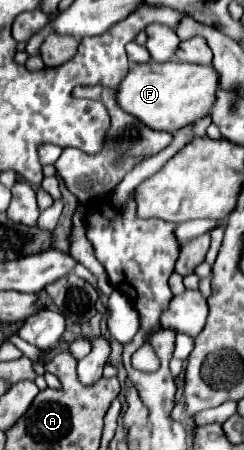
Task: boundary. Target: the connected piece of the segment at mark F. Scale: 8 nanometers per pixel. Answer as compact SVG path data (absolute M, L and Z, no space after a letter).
M149 60L145 64L131 64L129 72L117 86L115 98L121 110L135 116L145 126L163 132L175 132L211 112L217 82L219 76L211 66L183 64L173 60L159 64Z

